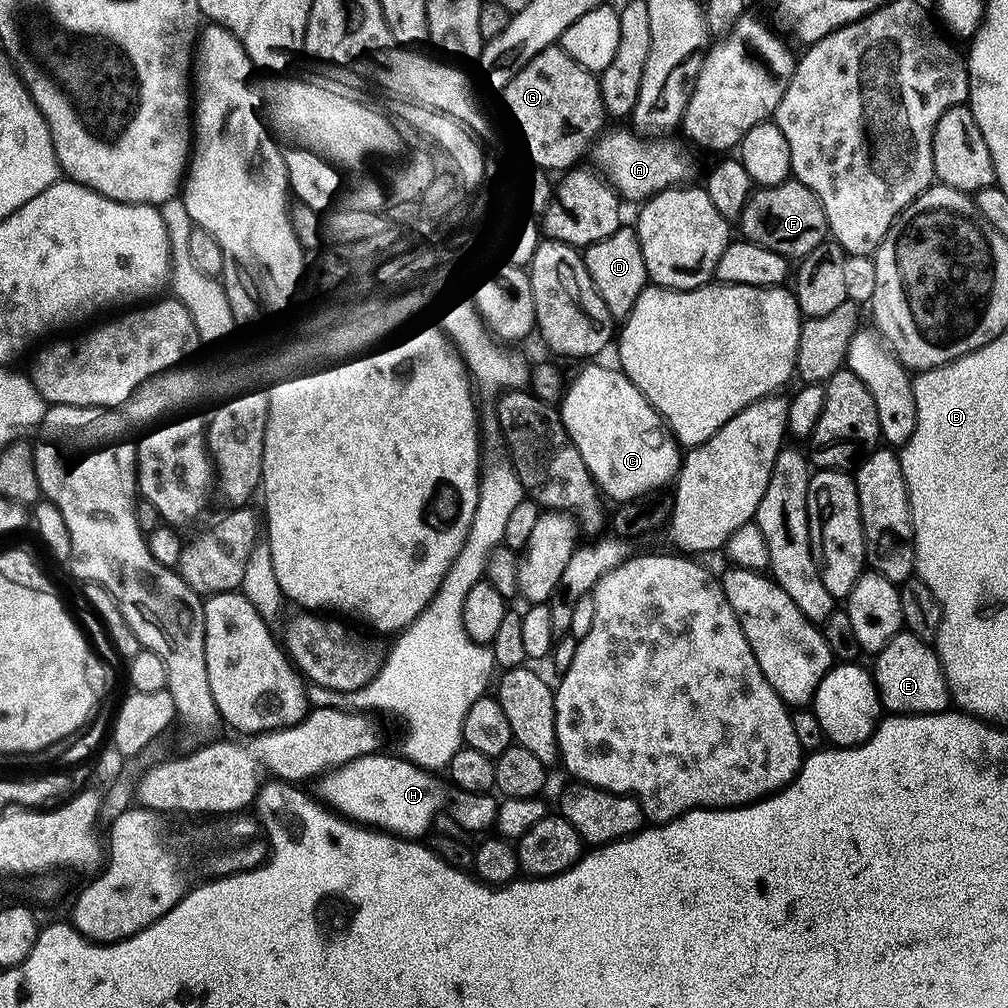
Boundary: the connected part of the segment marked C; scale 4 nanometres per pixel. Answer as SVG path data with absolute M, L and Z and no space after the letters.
M600 362L585 363L585 368L573 380L571 378L567 381L558 405L560 417L601 493L609 501L636 502L644 498L640 496L647 492L652 492L663 484L671 485L675 481L682 463L682 448L664 423L663 416L654 410L654 406L640 393L638 386L630 382L628 376L615 367L603 368L596 363Z

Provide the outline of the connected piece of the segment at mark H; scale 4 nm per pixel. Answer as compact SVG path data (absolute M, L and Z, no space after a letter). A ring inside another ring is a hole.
M377 752L360 756L324 774L318 782L319 797L334 812L353 823L391 832L404 839L423 837L436 812L447 806L449 785L443 779L436 780L440 778L402 756L383 754Z

